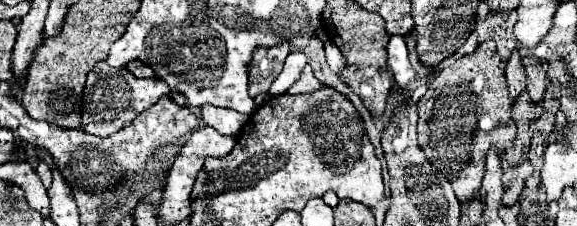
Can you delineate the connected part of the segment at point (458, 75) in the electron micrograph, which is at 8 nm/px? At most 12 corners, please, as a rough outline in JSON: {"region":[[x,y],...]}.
{"region":[[495,42],[417,102],[423,154],[459,202],[517,134]]}

